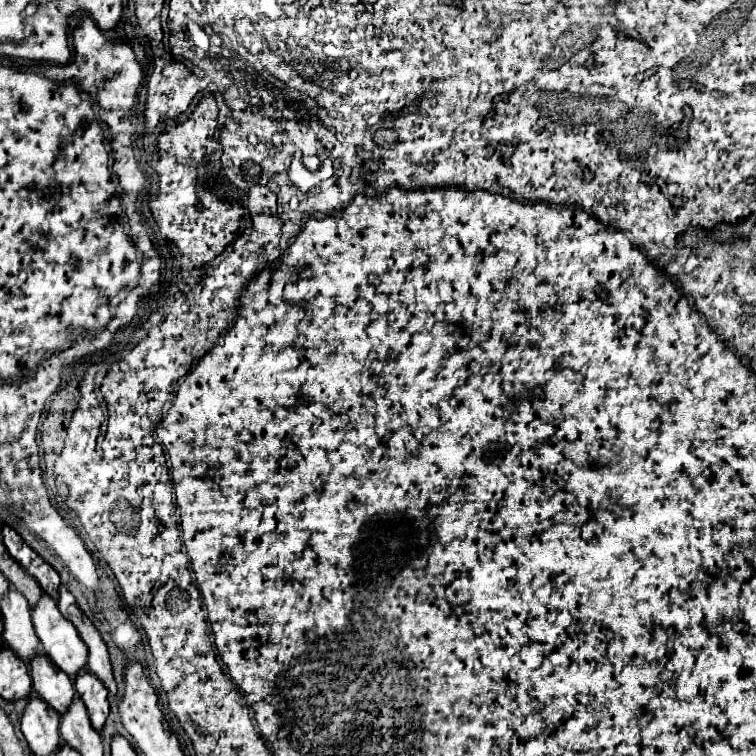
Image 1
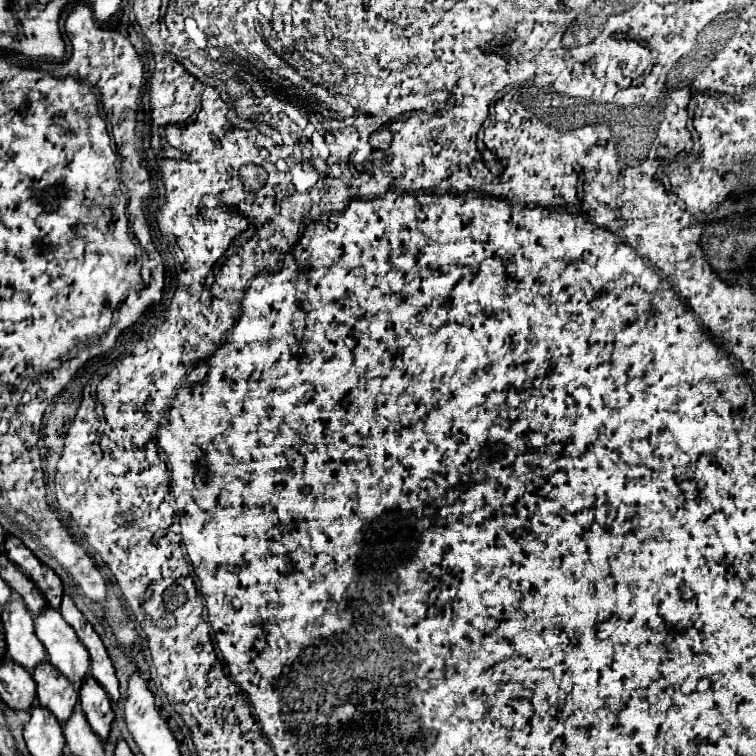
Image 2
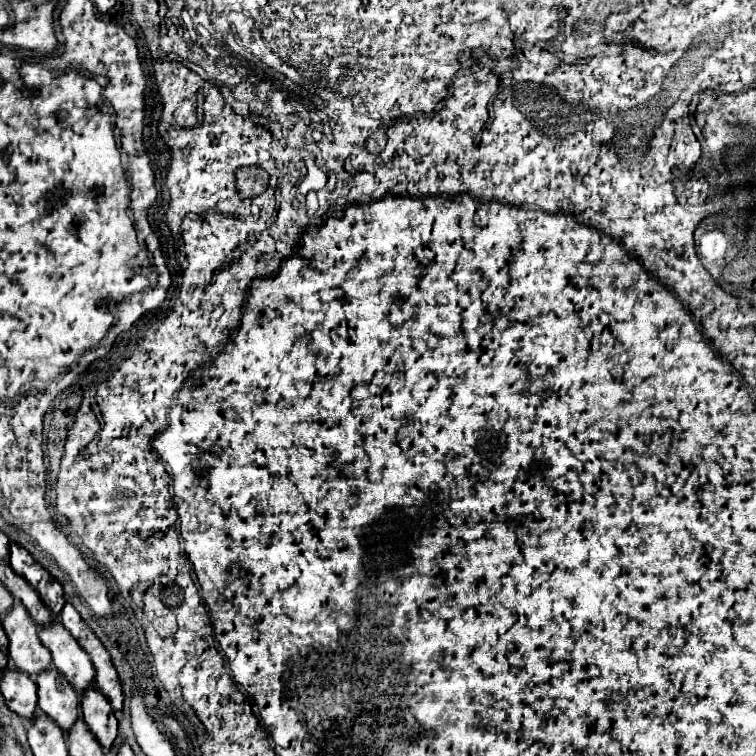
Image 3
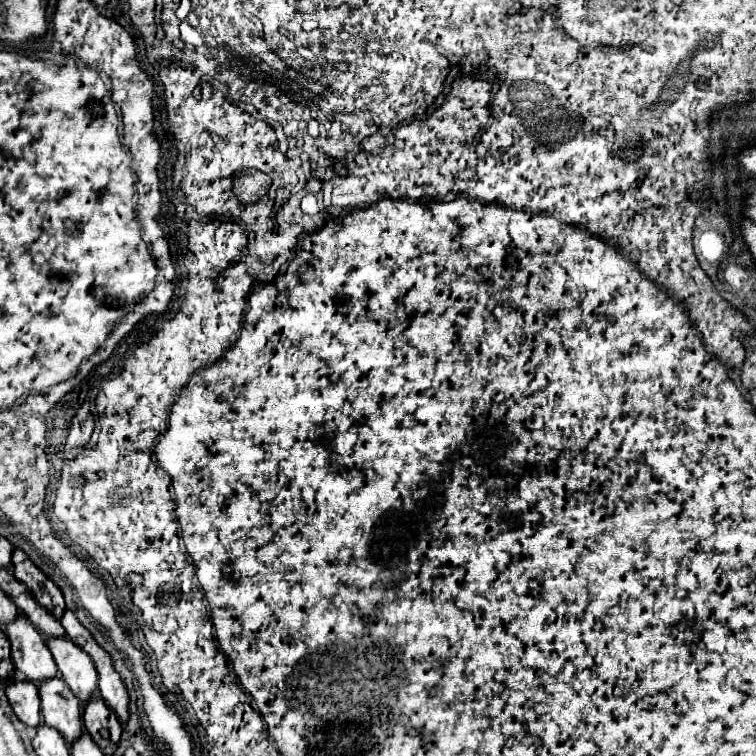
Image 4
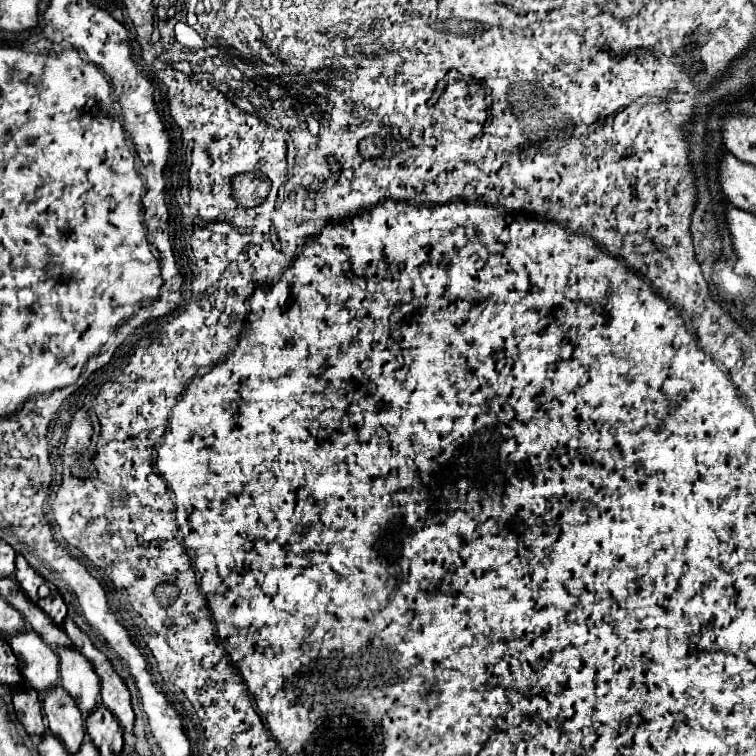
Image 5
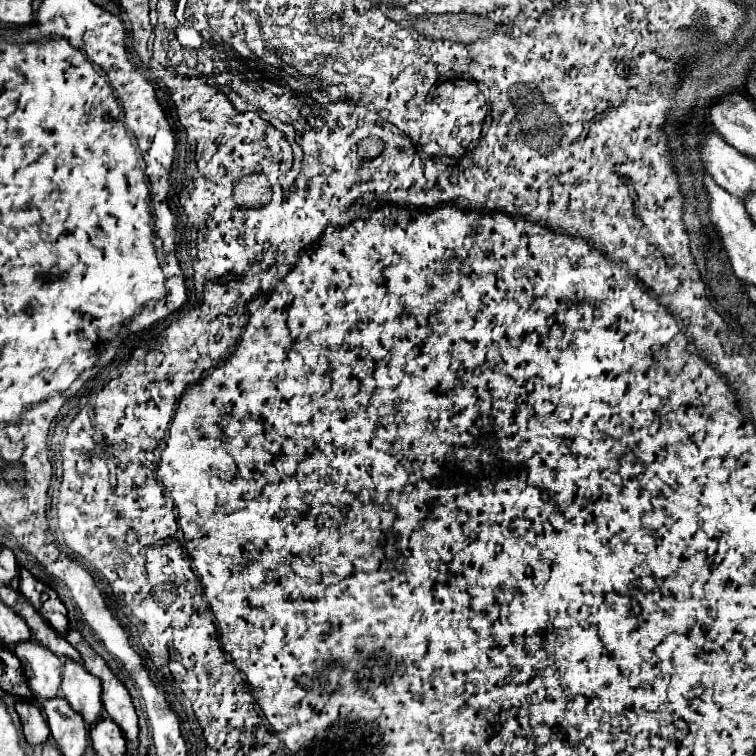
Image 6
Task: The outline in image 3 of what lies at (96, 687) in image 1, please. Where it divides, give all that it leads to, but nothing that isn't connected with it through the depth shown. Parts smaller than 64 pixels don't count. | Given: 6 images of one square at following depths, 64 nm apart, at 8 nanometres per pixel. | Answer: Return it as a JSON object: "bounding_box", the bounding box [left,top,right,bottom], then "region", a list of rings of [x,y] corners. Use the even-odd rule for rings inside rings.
{"bounding_box":[82,686,118,750],"region":[[[94,686],[88,688],[82,696],[82,714],[88,728],[94,732],[96,740],[104,750],[110,750],[118,736],[118,720],[110,702]]]}

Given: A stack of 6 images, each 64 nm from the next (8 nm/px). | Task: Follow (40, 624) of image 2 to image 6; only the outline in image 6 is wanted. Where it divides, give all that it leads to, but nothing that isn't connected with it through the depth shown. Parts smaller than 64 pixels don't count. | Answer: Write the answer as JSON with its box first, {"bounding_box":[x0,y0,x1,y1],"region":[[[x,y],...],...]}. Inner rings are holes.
{"bounding_box":[60,660,104,728],"region":[[[72,660],[64,662],[60,690],[68,704],[76,708],[76,712],[84,718],[88,728],[104,718],[102,684],[96,676],[88,674],[82,664],[76,664]]]}

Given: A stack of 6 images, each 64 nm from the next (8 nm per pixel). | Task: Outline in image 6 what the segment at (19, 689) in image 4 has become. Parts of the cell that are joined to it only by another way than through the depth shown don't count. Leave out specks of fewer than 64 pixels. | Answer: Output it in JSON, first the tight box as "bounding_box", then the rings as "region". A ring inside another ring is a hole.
{"bounding_box":[16,702,50,746],"region":[[[18,702],[16,712],[24,726],[24,736],[30,746],[42,746],[50,738],[50,728],[42,718],[40,708],[34,702]]]}

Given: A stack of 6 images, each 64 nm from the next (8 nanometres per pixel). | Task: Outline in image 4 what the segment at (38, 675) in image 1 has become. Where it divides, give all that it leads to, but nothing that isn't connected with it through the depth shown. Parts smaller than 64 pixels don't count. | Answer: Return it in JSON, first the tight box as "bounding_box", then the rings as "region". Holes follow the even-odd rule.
{"bounding_box":[40,678,84,744],"region":[[[60,678],[48,680],[40,686],[40,700],[44,722],[54,726],[68,744],[74,744],[84,732],[80,700],[76,700],[76,696]]]}

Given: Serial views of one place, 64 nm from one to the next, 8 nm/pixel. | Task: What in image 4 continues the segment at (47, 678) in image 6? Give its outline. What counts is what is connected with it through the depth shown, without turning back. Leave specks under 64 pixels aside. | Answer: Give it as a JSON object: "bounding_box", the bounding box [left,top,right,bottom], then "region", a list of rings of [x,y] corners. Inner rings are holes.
{"bounding_box":[6,614,58,686],"region":[[[22,614],[16,622],[8,624],[6,630],[12,644],[12,662],[16,666],[18,678],[28,680],[36,686],[56,678],[58,668],[52,652],[46,646],[46,640]]]}

